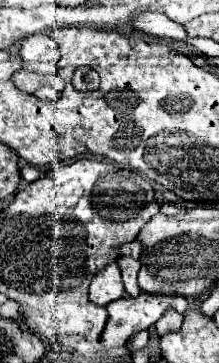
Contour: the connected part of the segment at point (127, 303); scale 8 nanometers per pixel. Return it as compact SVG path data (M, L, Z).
M140 293L138 297L120 297L112 303L106 305L108 309L108 323L104 329L104 337L102 343L106 347L116 347L116 345L124 345L134 333L142 331L142 329L150 329L168 309L176 309L178 313L186 311L186 297L170 297L170 295L160 295L160 293Z

